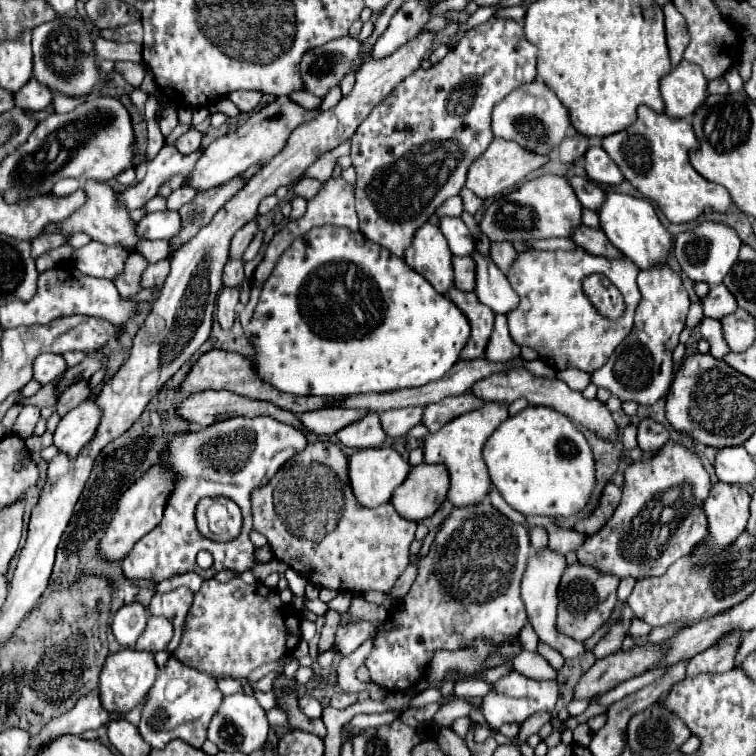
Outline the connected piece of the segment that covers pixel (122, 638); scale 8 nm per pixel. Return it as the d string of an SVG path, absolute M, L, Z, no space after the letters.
M134 601L120 607L112 619L112 633L122 645L132 645L142 635L148 621L148 611L142 603Z

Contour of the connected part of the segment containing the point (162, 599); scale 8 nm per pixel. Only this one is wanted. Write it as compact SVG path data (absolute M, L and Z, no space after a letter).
M178 587L170 593L154 593L148 611L154 617L166 617L174 625L174 636L168 644L167 650L172 653L180 644L184 619L192 605L192 591L186 587Z

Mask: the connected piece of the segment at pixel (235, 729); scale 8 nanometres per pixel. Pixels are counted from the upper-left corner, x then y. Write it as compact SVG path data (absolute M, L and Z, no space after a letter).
M238 691L234 695L226 695L222 699L222 707L218 707L218 711L214 713L214 719L210 721L208 739L212 743L216 743L220 747L220 751L236 749L236 751L250 755L252 751L260 749L266 743L268 729L270 729L270 725L266 719L266 711L258 705L258 701L252 695Z

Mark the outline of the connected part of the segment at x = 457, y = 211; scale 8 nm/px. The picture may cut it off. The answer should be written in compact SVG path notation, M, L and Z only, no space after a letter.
M454 195L450 199L446 199L446 203L436 211L436 217L442 217L442 215L450 215L450 217L460 217L462 215L462 197L460 195Z

